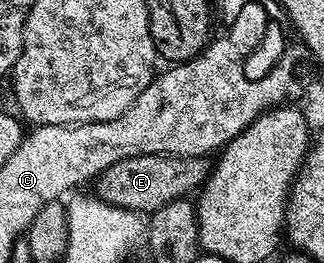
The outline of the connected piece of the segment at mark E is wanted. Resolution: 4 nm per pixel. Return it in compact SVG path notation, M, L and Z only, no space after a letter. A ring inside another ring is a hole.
M175 154L129 156L105 168L105 172L94 183L94 193L117 208L134 210L140 216L149 216L157 208L190 195L190 190L198 191L211 173L211 167L212 163L206 157L179 158Z

